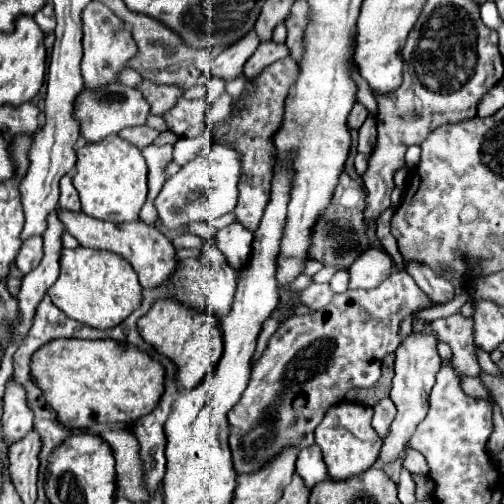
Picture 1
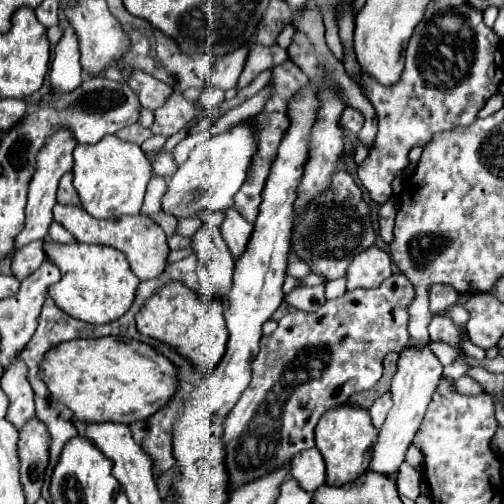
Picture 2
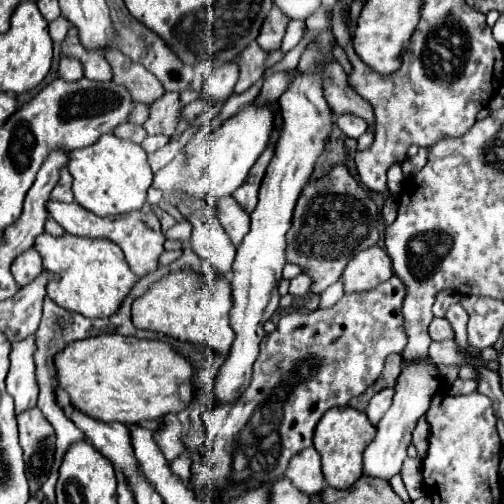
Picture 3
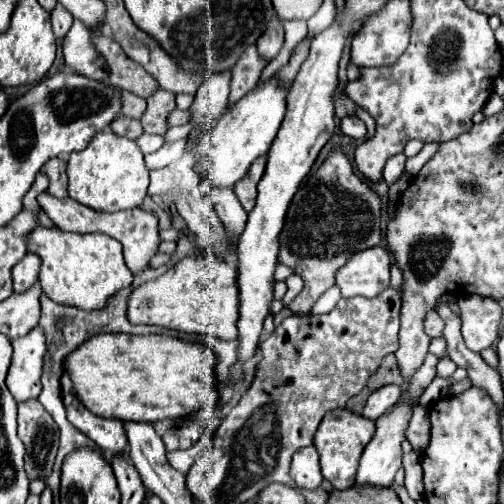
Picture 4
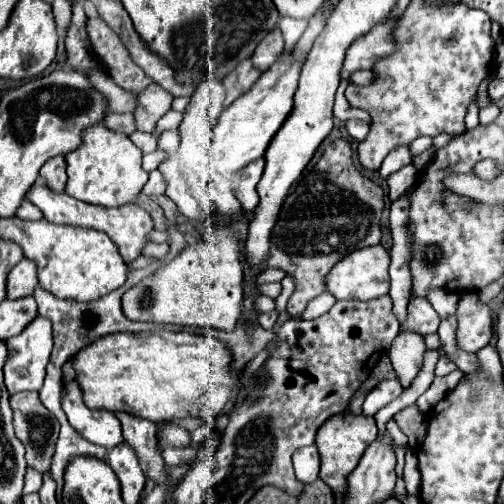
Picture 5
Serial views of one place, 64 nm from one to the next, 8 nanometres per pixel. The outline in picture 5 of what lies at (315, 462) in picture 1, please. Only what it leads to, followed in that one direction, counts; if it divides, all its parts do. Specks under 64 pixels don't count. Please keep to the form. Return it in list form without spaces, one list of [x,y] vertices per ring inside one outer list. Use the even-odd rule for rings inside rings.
[[[306,446],[306,448],[298,448],[292,456],[294,462],[294,472],[296,478],[302,484],[312,484],[318,480],[318,472],[320,472],[320,456],[316,446]]]

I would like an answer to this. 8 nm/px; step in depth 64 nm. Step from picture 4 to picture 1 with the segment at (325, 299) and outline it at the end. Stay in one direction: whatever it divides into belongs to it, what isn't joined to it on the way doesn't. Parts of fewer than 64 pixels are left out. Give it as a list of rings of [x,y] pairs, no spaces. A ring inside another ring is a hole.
[[[340,270],[340,272],[336,272],[334,278],[330,280],[330,286],[334,288],[334,292],[344,292],[344,290],[348,288],[348,280],[350,280],[348,272],[346,272],[346,270]]]

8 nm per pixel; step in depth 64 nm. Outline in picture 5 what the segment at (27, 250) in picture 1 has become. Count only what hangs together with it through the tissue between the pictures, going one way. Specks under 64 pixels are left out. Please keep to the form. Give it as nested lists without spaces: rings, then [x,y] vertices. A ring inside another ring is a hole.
[[[28,258],[20,260],[8,274],[8,298],[16,300],[34,292],[38,284],[36,278],[36,264]]]

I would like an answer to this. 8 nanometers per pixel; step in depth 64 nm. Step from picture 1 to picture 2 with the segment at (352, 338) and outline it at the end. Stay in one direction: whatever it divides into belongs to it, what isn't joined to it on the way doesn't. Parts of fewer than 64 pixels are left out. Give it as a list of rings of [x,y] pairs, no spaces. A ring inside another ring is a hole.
[[[396,272],[378,288],[348,290],[340,298],[328,300],[316,312],[290,312],[278,322],[274,334],[260,340],[260,352],[252,364],[252,382],[224,422],[226,468],[232,490],[276,470],[300,450],[312,448],[314,428],[322,414],[334,406],[346,404],[354,392],[368,390],[380,380],[384,356],[388,352],[400,352],[410,342],[408,304],[412,304],[412,296],[412,282],[402,276],[402,272]]]

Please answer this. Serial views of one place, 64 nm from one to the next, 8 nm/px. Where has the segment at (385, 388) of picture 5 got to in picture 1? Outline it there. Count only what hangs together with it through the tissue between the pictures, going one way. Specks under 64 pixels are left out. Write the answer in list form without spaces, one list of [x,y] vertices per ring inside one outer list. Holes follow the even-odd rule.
[[[384,398],[380,400],[376,406],[374,406],[374,420],[372,420],[372,426],[374,430],[384,438],[384,432],[388,432],[388,424],[392,424],[392,416],[396,416],[396,406],[392,404],[390,398]]]

